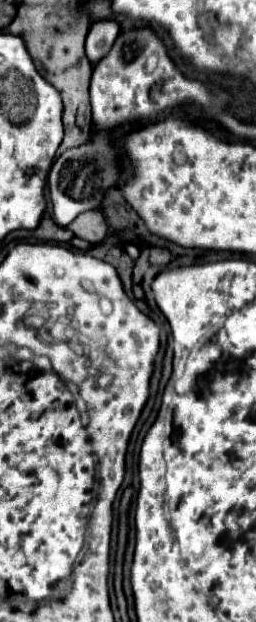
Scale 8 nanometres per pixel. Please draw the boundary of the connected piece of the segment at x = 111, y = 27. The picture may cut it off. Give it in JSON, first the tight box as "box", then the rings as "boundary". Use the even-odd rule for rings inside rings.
{"box":[86,20,120,64],"boundary":[[[98,20],[92,24],[86,38],[86,56],[90,58],[92,64],[100,62],[106,56],[118,34],[120,24],[116,20]]]}

